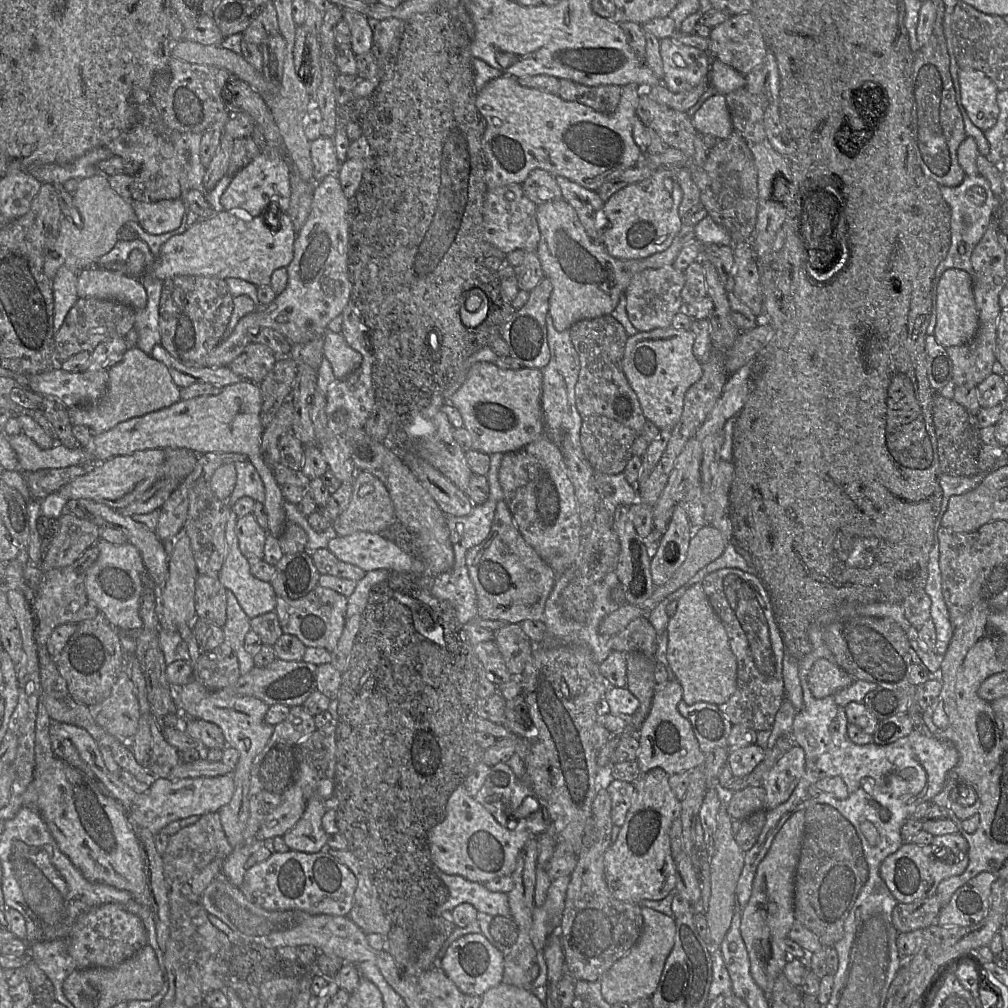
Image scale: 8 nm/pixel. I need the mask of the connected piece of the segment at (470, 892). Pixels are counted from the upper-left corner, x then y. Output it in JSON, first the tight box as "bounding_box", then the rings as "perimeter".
{"bounding_box":[435,867,510,916],"perimeter":[[[436,867],[435,873],[449,890],[447,901],[436,909],[435,915],[449,915],[456,906],[468,903],[478,913],[491,916],[510,916],[506,893],[491,892],[484,883],[473,882],[459,875],[445,874]]]}

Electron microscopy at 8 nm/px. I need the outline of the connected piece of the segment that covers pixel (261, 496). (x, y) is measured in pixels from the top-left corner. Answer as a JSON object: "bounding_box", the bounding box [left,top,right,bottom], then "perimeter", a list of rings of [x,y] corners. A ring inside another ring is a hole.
{"bounding_box":[226,461,265,506],"perimeter":[[[238,461],[234,463],[237,472],[235,488],[226,501],[228,506],[232,506],[237,500],[248,496],[256,502],[265,502],[265,487],[256,467],[248,461]]]}

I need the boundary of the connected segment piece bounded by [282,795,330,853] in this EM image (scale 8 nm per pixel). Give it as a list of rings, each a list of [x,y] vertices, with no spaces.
[[[312,795],[306,800],[302,817],[282,836],[290,850],[317,853],[330,849],[327,846],[328,834],[322,827],[325,811],[325,802],[319,796]]]

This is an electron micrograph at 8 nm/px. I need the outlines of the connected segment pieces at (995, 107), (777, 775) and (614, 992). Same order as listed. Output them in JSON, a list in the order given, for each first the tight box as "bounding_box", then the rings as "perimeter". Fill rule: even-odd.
[{"bounding_box":[958,68,999,130],"perimeter":[[[960,68],[958,72],[961,103],[970,120],[980,130],[992,128],[999,115],[998,88],[983,72]]]},{"bounding_box":[761,745,805,810],"perimeter":[[[797,745],[775,763],[761,785],[766,791],[763,810],[772,810],[789,799],[805,774],[805,766],[805,751]]]},{"bounding_box":[601,907,676,1005],"perimeter":[[[641,907],[643,928],[635,945],[617,960],[601,977],[601,994],[610,1005],[616,1003],[632,1004],[650,998],[656,990],[665,961],[670,954],[676,932],[675,918],[651,908]]]}]

